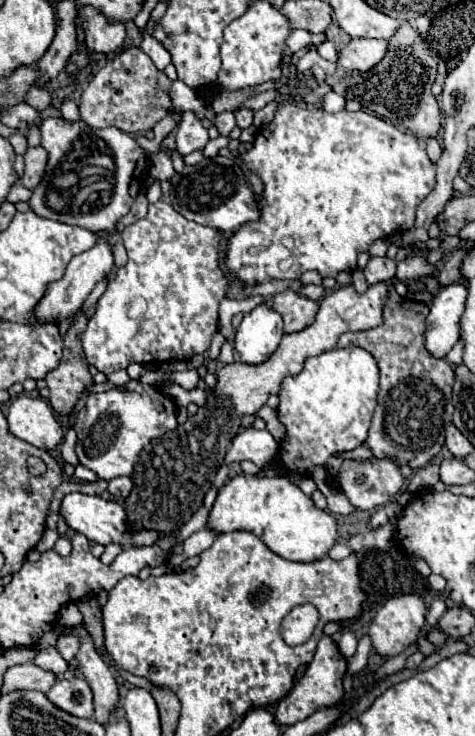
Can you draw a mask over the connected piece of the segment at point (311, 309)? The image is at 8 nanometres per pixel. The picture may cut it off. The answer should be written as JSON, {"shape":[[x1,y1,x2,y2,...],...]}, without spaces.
{"shape":[[291,288,275,294,273,308,283,316,285,320,285,332,299,332,307,328,319,310,319,302,305,298,301,292,295,292]]}

